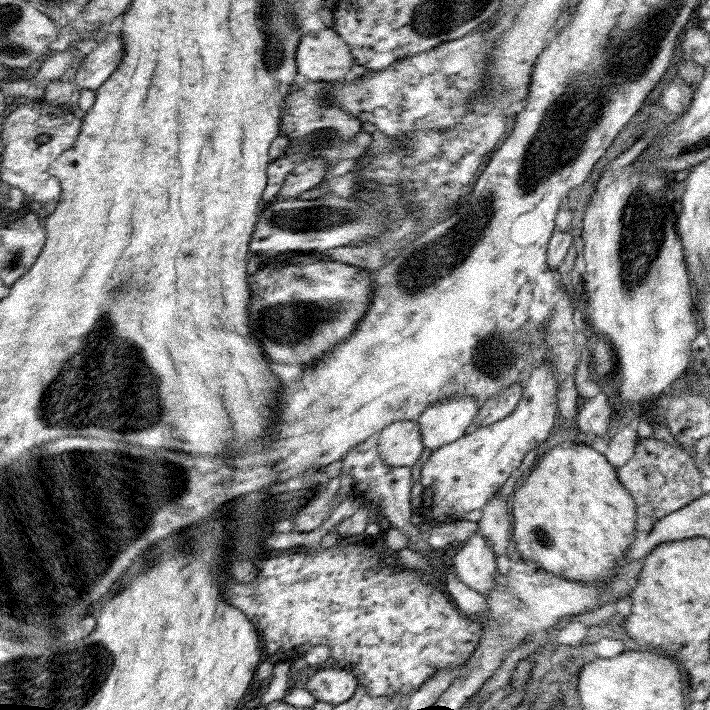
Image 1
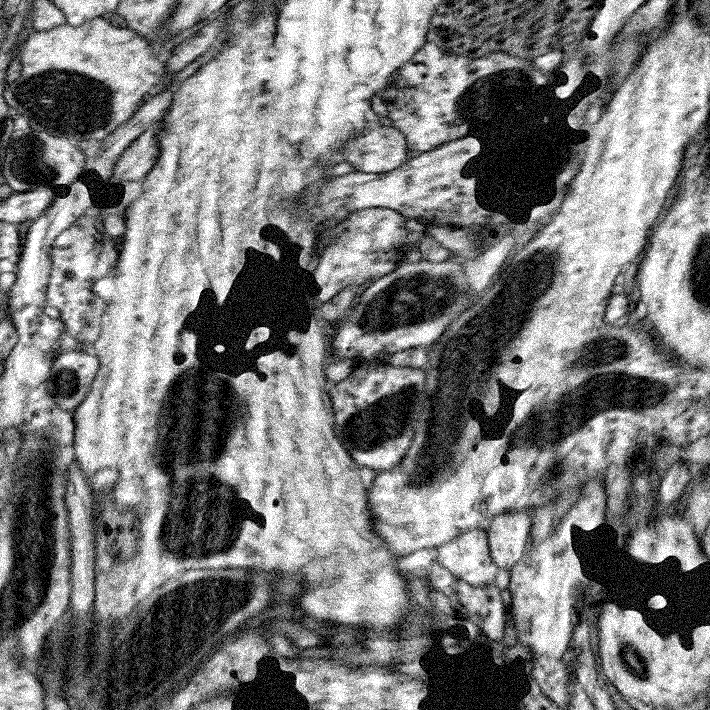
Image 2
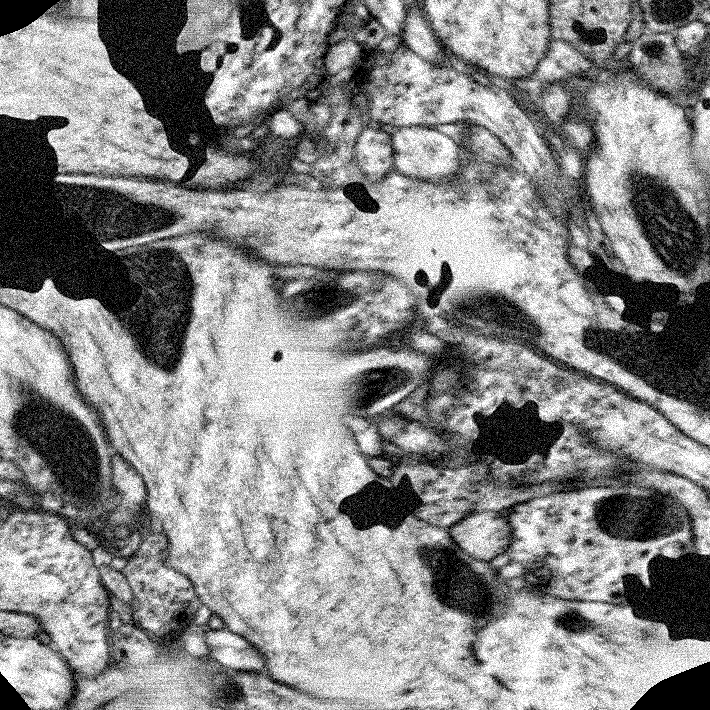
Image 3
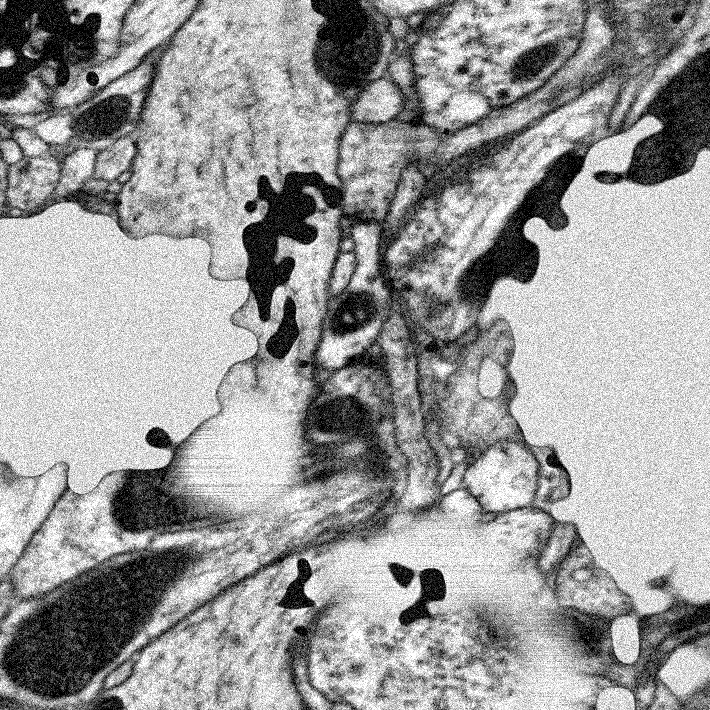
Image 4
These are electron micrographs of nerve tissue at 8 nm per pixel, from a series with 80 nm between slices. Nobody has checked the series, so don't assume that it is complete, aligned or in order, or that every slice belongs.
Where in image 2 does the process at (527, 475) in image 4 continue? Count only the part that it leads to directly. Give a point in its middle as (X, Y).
(510, 535)

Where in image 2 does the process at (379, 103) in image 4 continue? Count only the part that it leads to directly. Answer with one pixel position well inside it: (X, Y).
(379, 151)

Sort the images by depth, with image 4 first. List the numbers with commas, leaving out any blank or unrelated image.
4, 3, 1, 2

